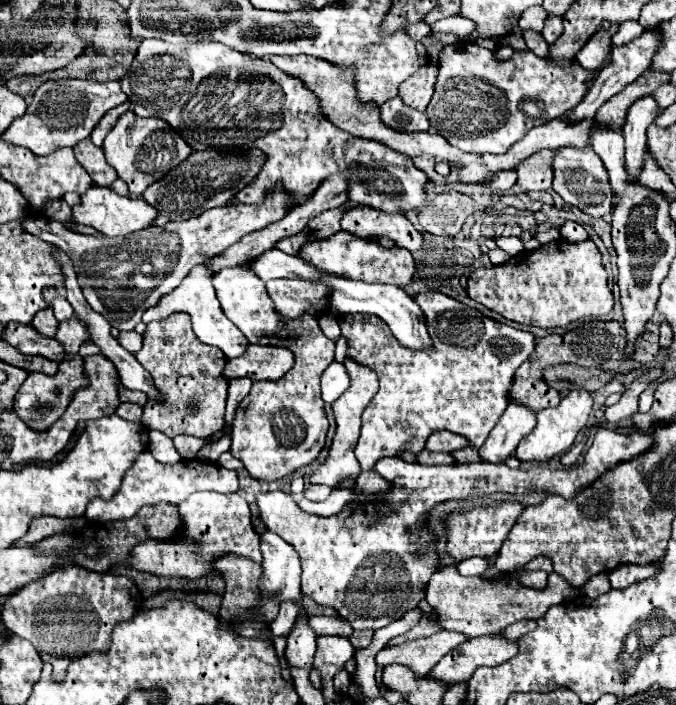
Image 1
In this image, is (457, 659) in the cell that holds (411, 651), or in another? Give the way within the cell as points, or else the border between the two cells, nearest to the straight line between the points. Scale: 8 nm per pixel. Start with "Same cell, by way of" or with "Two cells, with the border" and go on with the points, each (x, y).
Two cells, with the border (428, 675), (432, 668), (436, 667), (436, 664), (445, 655), (448, 655), (448, 652), (459, 647), (461, 643), (467, 640), (467, 637)

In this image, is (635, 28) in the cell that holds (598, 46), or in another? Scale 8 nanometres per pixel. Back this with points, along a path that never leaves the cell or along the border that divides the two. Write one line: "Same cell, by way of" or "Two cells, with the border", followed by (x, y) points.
Two cells, with the border (611, 49), (611, 39), (613, 35), (619, 30), (619, 25)

